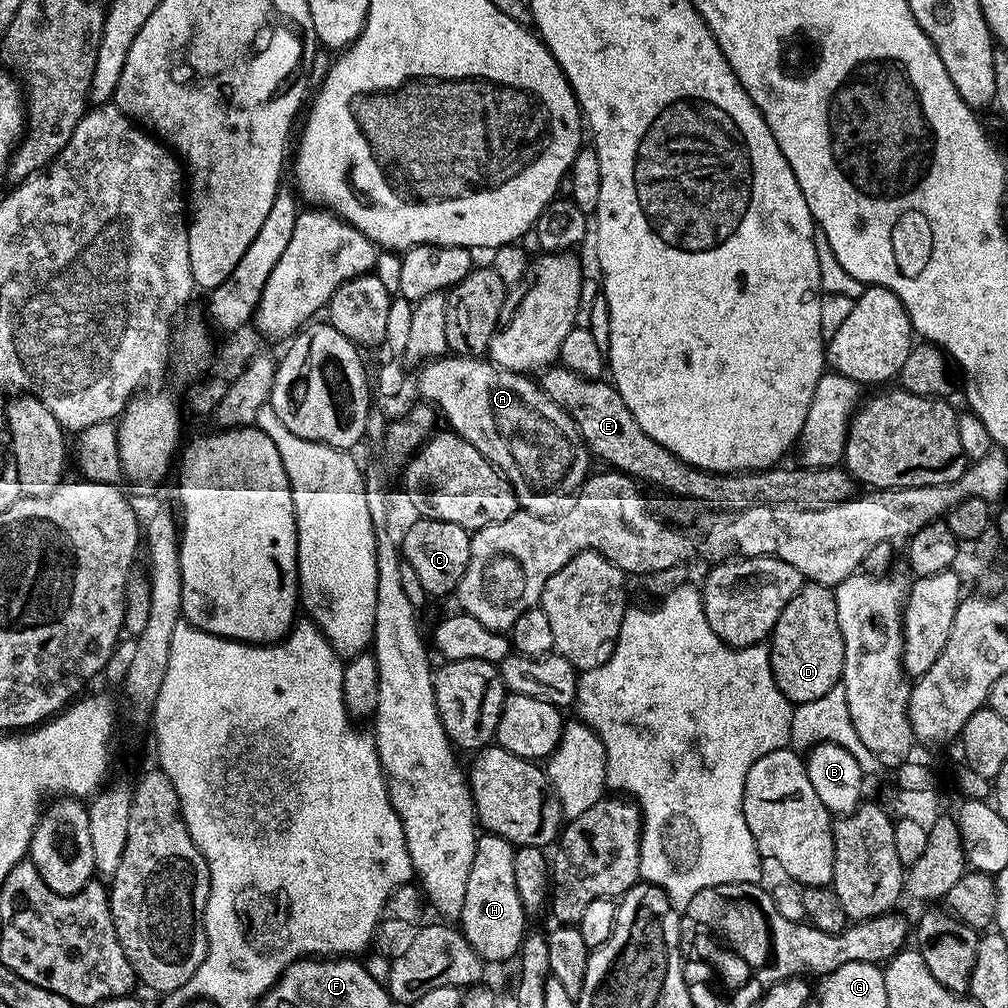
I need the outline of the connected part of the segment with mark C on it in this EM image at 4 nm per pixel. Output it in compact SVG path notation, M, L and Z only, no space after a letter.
M416 518L405 530L404 540L402 536L398 547L403 563L409 564L418 573L418 578L422 581L422 590L426 590L429 597L451 597L462 582L462 574L466 574L466 566L470 562L471 541L469 529L454 522Z

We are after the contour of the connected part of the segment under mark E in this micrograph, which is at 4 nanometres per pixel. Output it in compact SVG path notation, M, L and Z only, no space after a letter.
M549 366L543 369L538 383L540 389L578 426L584 444L595 459L597 456L598 459L608 463L605 465L609 469L622 472L637 482L645 480L646 483L653 484L654 487L661 488L664 492L673 492L676 496L689 496L690 499L697 500L700 504L710 504L706 506L711 506L716 510L753 508L756 504L794 506L798 510L822 510L843 500L853 499L854 481L852 475L843 467L805 468L795 466L796 468L784 468L785 466L777 466L764 468L760 472L708 472L704 468L696 468L693 464L687 464L685 460L678 458L670 450L666 450L666 446L654 442L654 438L650 438L650 434L646 434L646 430L642 430L642 426L638 426L634 414L630 414L626 402L622 402L622 398L611 383L605 382L603 379L587 380L586 377L574 374L569 368L563 366Z

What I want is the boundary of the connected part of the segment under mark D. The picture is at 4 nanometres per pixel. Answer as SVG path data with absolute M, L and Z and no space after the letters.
M805 583L782 610L770 637L772 673L778 690L793 705L813 702L841 683L844 675L844 639L836 619L836 593L823 584Z

